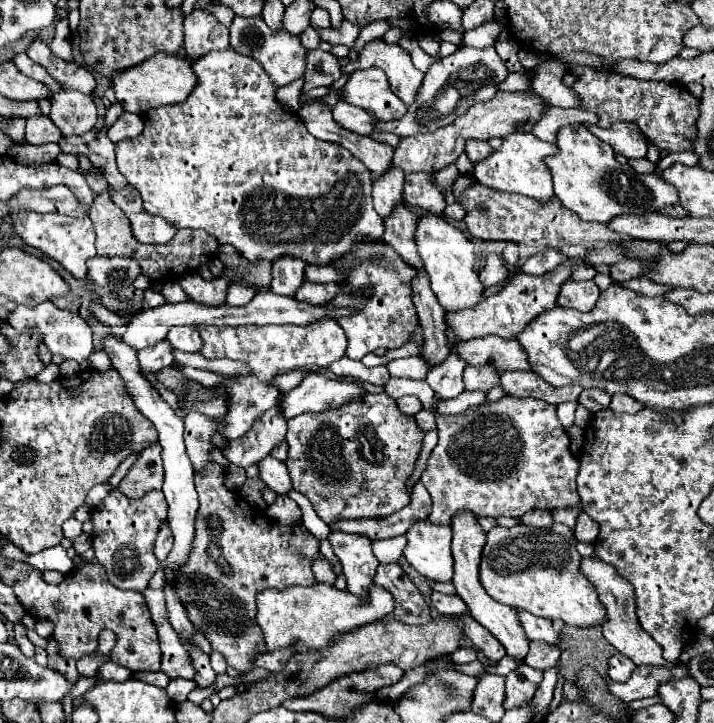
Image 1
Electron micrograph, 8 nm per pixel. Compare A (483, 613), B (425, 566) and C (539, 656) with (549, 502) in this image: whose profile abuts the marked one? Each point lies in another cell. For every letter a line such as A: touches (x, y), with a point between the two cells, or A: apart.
A: touches (465, 512)
B: touches (437, 524)
C: apart

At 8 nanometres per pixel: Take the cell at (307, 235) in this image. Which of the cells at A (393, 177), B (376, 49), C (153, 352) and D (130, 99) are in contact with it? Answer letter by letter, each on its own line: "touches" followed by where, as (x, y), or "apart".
A: touches (372, 202)
B: apart
C: apart
D: touches (177, 102)

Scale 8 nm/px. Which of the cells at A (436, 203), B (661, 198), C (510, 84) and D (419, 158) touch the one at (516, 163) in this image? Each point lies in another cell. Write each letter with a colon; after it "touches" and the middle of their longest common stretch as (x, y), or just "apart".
A: apart
B: touches (549, 168)
C: apart
D: touches (516, 132)

